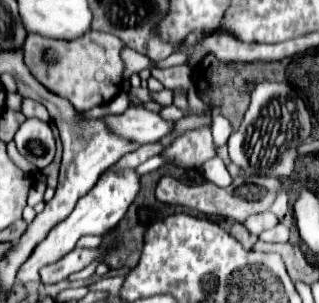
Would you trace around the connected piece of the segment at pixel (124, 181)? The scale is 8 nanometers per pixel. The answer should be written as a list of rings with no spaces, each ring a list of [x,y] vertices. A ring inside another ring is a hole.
[[[118,169],[118,171],[106,171],[100,181],[84,195],[80,197],[80,201],[76,203],[74,211],[60,221],[60,225],[54,225],[48,233],[48,237],[44,241],[40,241],[36,245],[36,249],[32,251],[32,255],[24,261],[24,265],[18,271],[18,281],[22,285],[30,285],[30,283],[38,283],[40,281],[40,267],[56,263],[60,257],[64,257],[68,251],[74,249],[76,241],[84,235],[104,235],[108,231],[112,231],[128,213],[130,205],[136,201],[136,195],[140,193],[140,185],[142,185],[142,175],[136,169]]]

